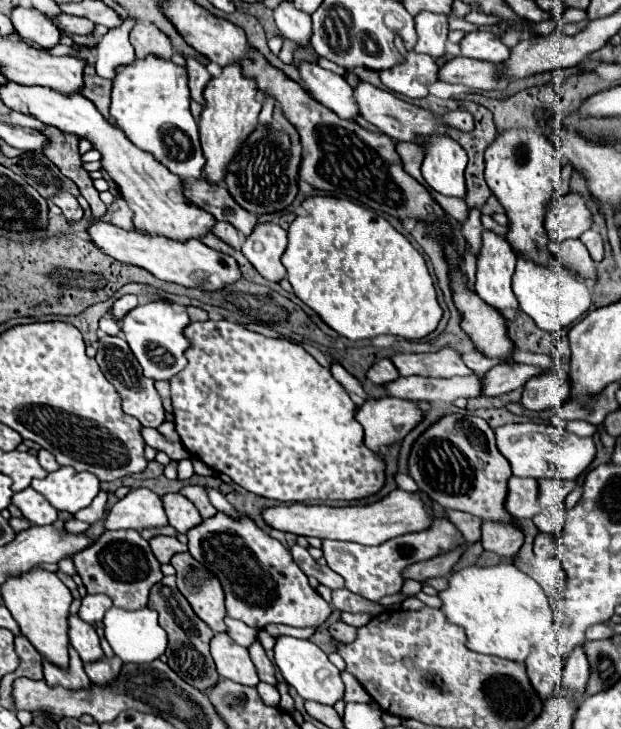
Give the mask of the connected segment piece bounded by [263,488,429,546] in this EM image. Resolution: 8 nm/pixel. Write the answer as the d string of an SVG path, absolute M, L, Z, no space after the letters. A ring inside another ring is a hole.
M393 490L383 500L373 504L357 504L357 506L305 506L305 504L291 504L291 506L277 506L267 508L263 518L269 526L293 532L297 536L315 536L315 538L331 538L331 540L347 540L357 544L383 544L399 534L417 532L429 526L429 514L425 512L423 502L417 494L405 490Z

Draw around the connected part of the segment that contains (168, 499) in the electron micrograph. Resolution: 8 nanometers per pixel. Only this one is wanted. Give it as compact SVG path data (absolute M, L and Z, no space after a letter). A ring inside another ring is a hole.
M165 494L163 506L165 506L165 512L167 512L169 524L173 528L177 528L181 534L185 534L189 528L197 526L203 520L199 510L195 508L195 504L189 502L181 494Z

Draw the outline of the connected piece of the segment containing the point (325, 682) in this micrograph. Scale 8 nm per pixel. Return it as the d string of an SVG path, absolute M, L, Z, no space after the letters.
M277 636L275 638L275 664L281 670L283 678L299 692L305 700L315 700L321 704L333 706L343 698L343 682L339 678L339 670L329 662L327 654L313 644L311 640L299 640L293 636Z

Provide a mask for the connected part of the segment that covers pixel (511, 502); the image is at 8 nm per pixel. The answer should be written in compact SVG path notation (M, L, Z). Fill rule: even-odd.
M509 478L509 492L505 498L505 510L515 518L533 518L539 512L537 504L537 480L533 478Z

